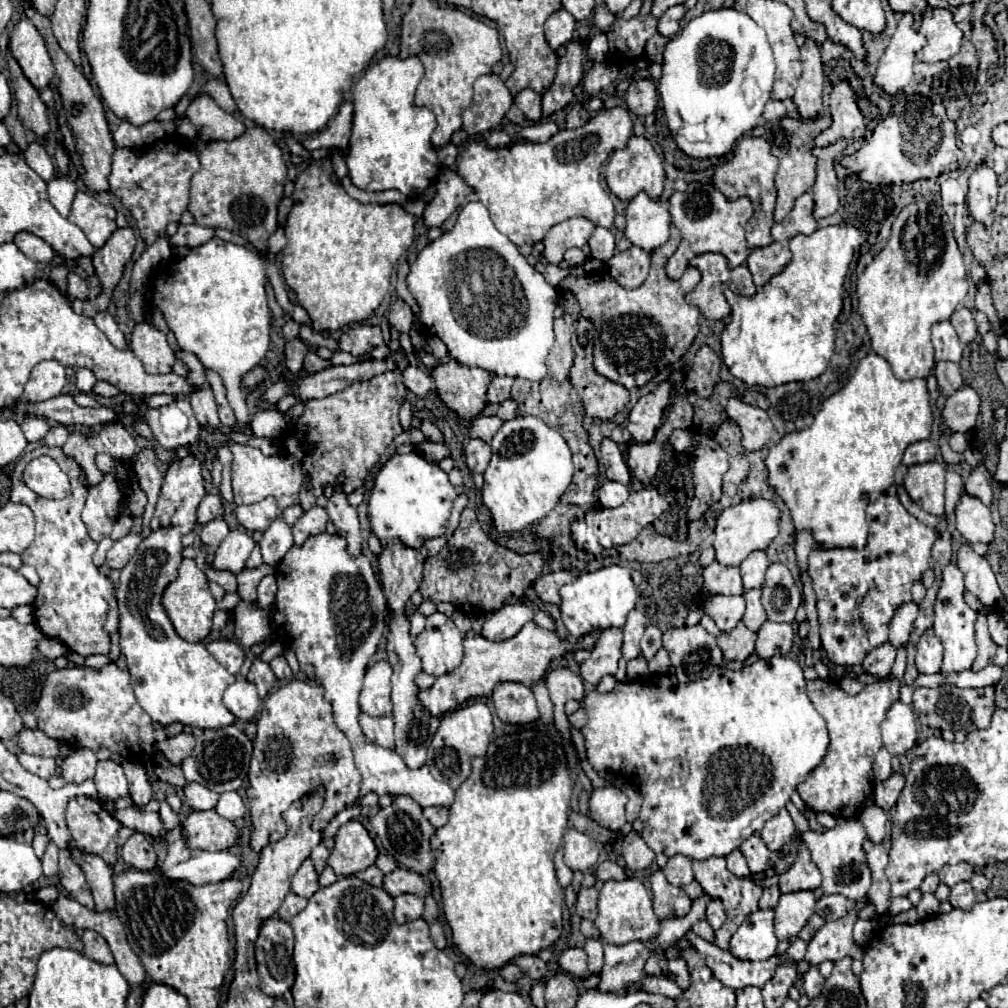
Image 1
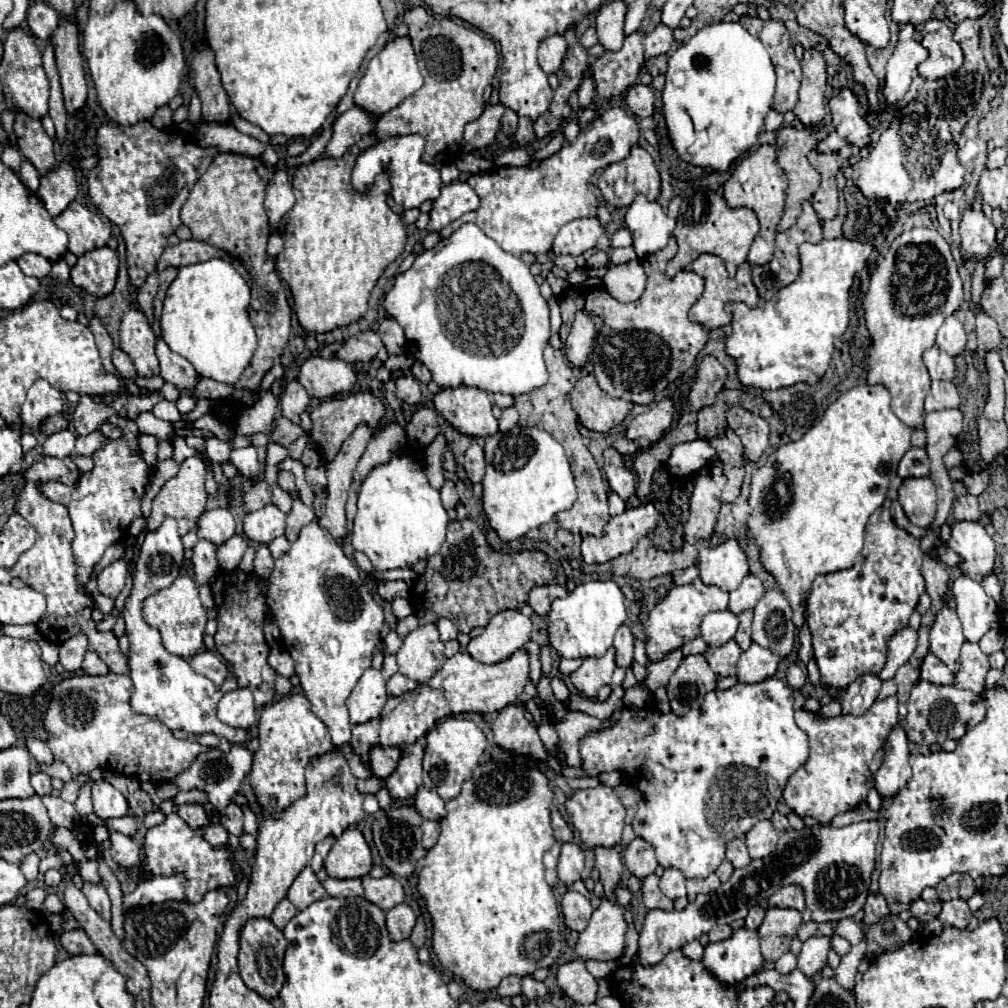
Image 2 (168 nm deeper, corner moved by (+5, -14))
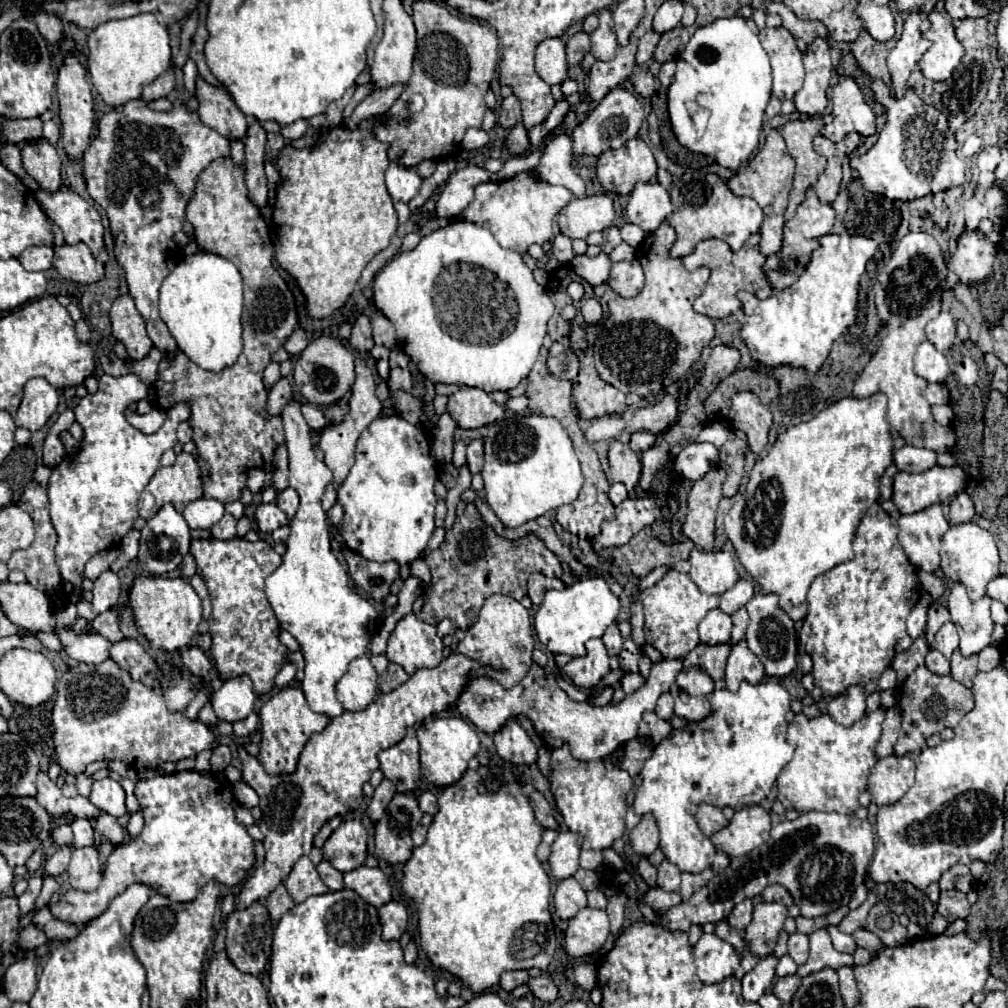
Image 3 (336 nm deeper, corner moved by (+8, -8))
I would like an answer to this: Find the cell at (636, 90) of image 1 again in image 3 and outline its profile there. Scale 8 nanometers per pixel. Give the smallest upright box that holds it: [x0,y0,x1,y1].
[634,69,656,97]

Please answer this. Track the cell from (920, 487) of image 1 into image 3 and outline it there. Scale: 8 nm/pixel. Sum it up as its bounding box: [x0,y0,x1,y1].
[894,465,966,515]

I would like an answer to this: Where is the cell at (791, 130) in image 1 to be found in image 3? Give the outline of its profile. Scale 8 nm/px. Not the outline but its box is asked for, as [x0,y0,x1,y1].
[782,117,826,219]

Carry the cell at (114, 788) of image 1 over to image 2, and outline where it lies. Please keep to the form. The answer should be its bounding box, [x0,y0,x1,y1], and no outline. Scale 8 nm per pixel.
[93,781,129,819]

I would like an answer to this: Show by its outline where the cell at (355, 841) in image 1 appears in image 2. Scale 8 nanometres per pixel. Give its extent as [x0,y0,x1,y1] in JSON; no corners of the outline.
[325,829,371,879]

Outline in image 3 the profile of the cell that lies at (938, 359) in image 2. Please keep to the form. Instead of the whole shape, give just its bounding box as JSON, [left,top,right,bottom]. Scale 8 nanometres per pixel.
[914,341,950,381]

